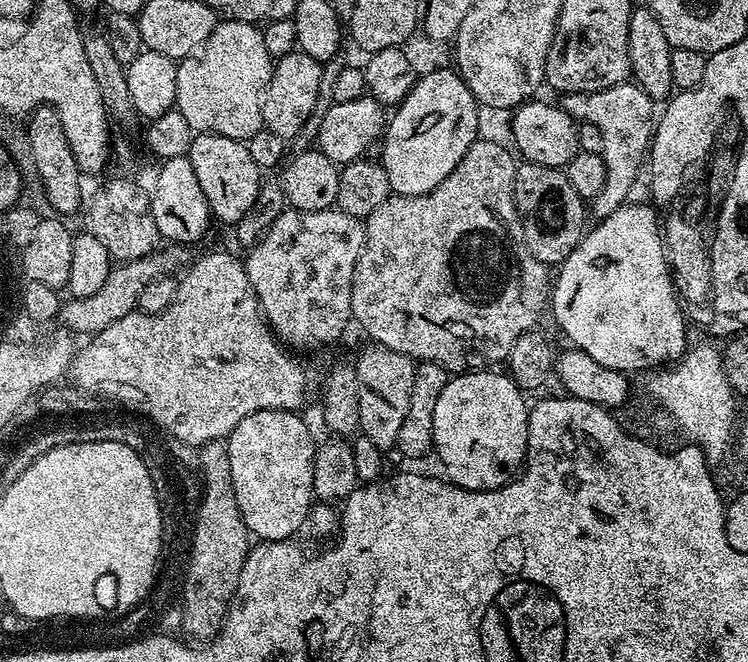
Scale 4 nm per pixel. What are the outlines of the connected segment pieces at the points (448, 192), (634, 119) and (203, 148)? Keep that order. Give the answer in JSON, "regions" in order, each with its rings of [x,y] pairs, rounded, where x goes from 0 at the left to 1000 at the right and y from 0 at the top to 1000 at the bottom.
{"regions":[[[[638,208],[635,215],[628,221],[628,227],[623,227],[623,233],[618,239],[618,245],[612,245],[612,251],[607,251],[607,257],[592,272],[591,276],[579,290],[571,290],[570,293],[559,293],[557,296],[532,296],[521,293],[516,299],[516,305],[511,305],[511,311],[505,311],[505,317],[496,320],[489,328],[489,337],[487,338],[487,376],[484,384],[479,390],[476,397],[476,406],[473,408],[473,426],[471,427],[471,443],[468,444],[468,462],[471,464],[471,483],[475,488],[481,488],[481,495],[493,509],[493,515],[516,523],[521,529],[532,529],[537,535],[549,538],[552,545],[571,547],[575,550],[588,550],[594,556],[599,557],[600,563],[614,565],[624,562],[627,559],[652,559],[659,553],[668,553],[678,545],[682,529],[687,529],[687,517],[693,517],[693,511],[699,502],[713,500],[718,494],[717,489],[722,483],[722,476],[729,476],[730,461],[735,453],[735,411],[731,403],[713,390],[706,376],[706,369],[701,363],[701,344],[695,340],[695,325],[690,316],[690,301],[687,299],[687,275],[690,273],[690,251],[693,246],[691,237],[686,234],[683,228],[678,230],[671,219],[663,211],[647,211],[647,208]]],[[[849,124],[822,127],[810,136],[798,139],[755,139],[747,147],[749,165],[762,172],[771,184],[793,187],[805,196],[807,216],[807,243],[813,246],[813,261],[807,284],[789,305],[789,320],[793,328],[806,329],[821,323],[829,310],[841,301],[845,282],[850,278],[849,260],[856,246],[862,246],[874,198],[874,154]]],[[[269,199],[258,204],[257,219],[251,222],[249,234],[254,251],[259,251],[259,263],[265,263],[265,281],[270,281],[270,293],[275,293],[279,322],[299,338],[320,340],[342,314],[342,301],[350,282],[350,257],[340,251],[330,216]]]]}

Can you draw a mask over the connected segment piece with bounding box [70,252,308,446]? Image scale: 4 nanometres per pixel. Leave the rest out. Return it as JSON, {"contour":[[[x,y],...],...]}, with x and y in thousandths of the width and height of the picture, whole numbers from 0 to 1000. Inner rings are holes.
{"contour":[[[283,381],[279,387],[270,388],[262,400],[259,399],[239,418],[235,449],[226,465],[215,471],[183,468],[168,474],[168,480],[158,480],[158,486],[152,486],[152,492],[142,492],[142,498],[127,503],[119,512],[123,515],[114,526],[108,524],[103,530],[94,557],[94,568],[102,573],[103,583],[114,586],[118,592],[130,592],[134,598],[146,598],[150,604],[162,604],[166,610],[179,610],[184,616],[205,616],[209,621],[210,640],[219,644],[227,657],[237,659],[246,674],[254,674],[249,671],[266,674],[279,671],[283,665],[299,665],[310,654],[313,644],[318,644],[318,637],[324,637],[324,631],[329,631],[345,619],[374,616],[380,622],[396,622],[401,619],[406,603],[412,598],[412,562],[406,557],[405,547],[396,539],[400,536],[392,535],[384,524],[377,523],[369,503],[358,494],[358,486],[353,482],[353,470],[349,468],[345,450],[334,432],[334,420],[326,406],[325,391],[320,385],[309,387],[305,381]]]}

